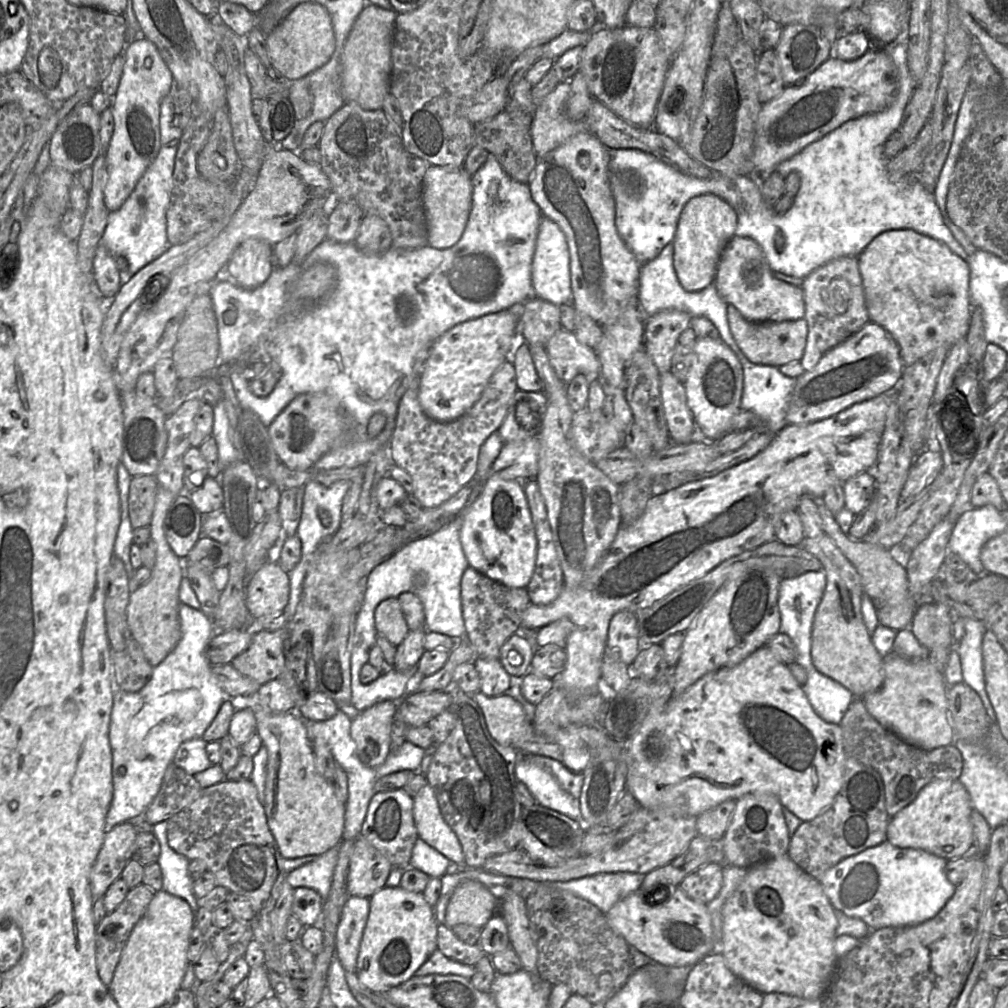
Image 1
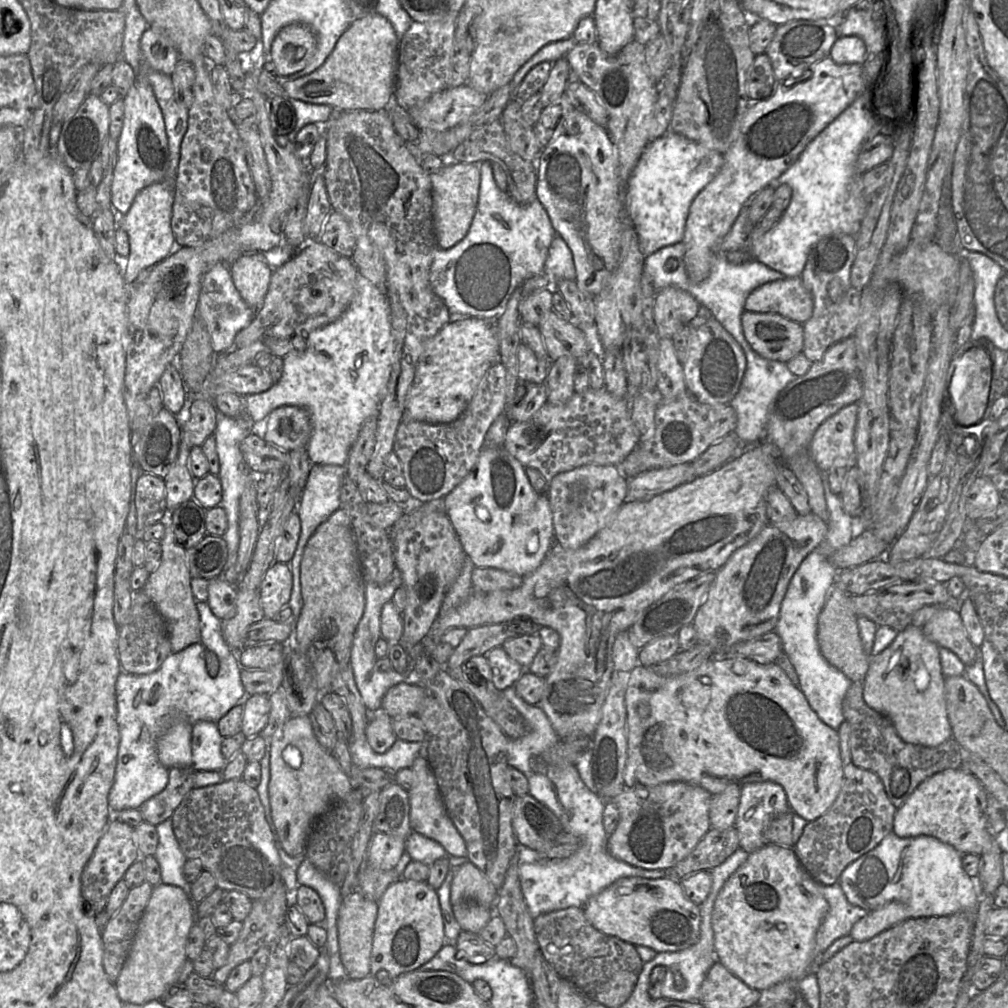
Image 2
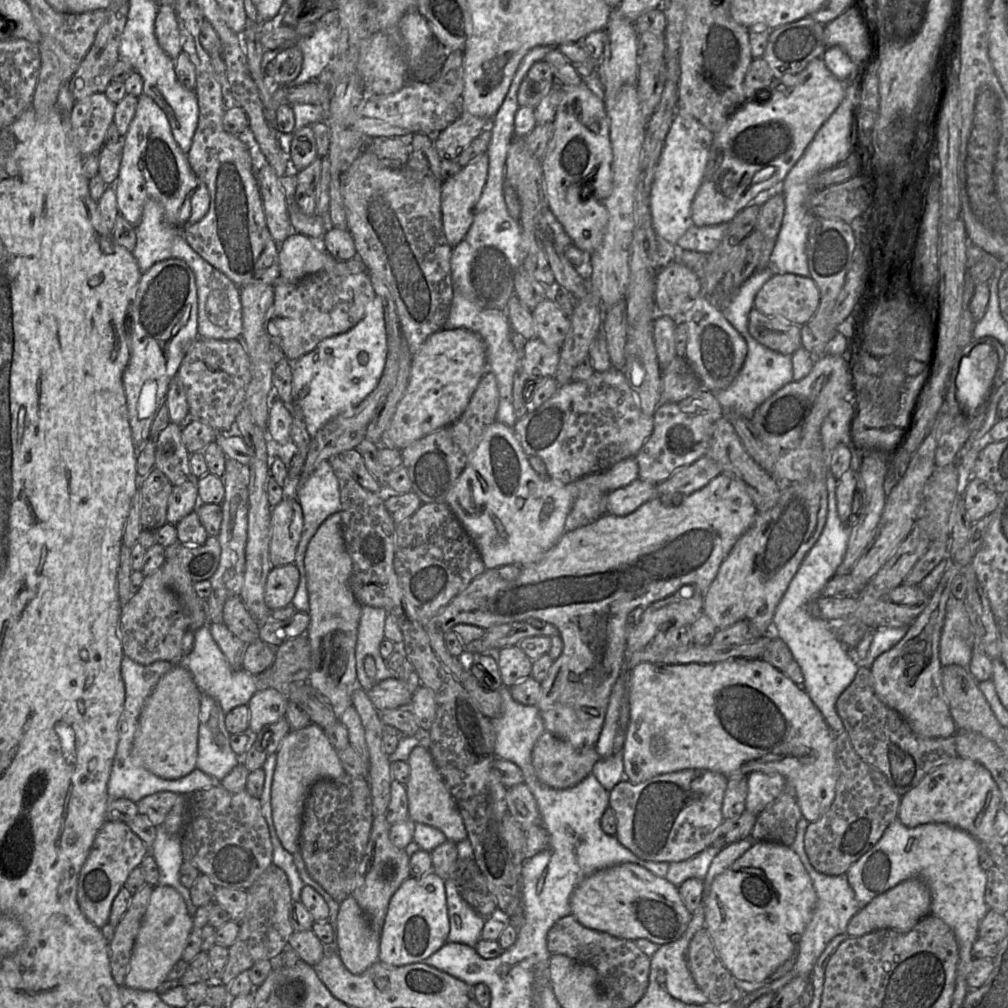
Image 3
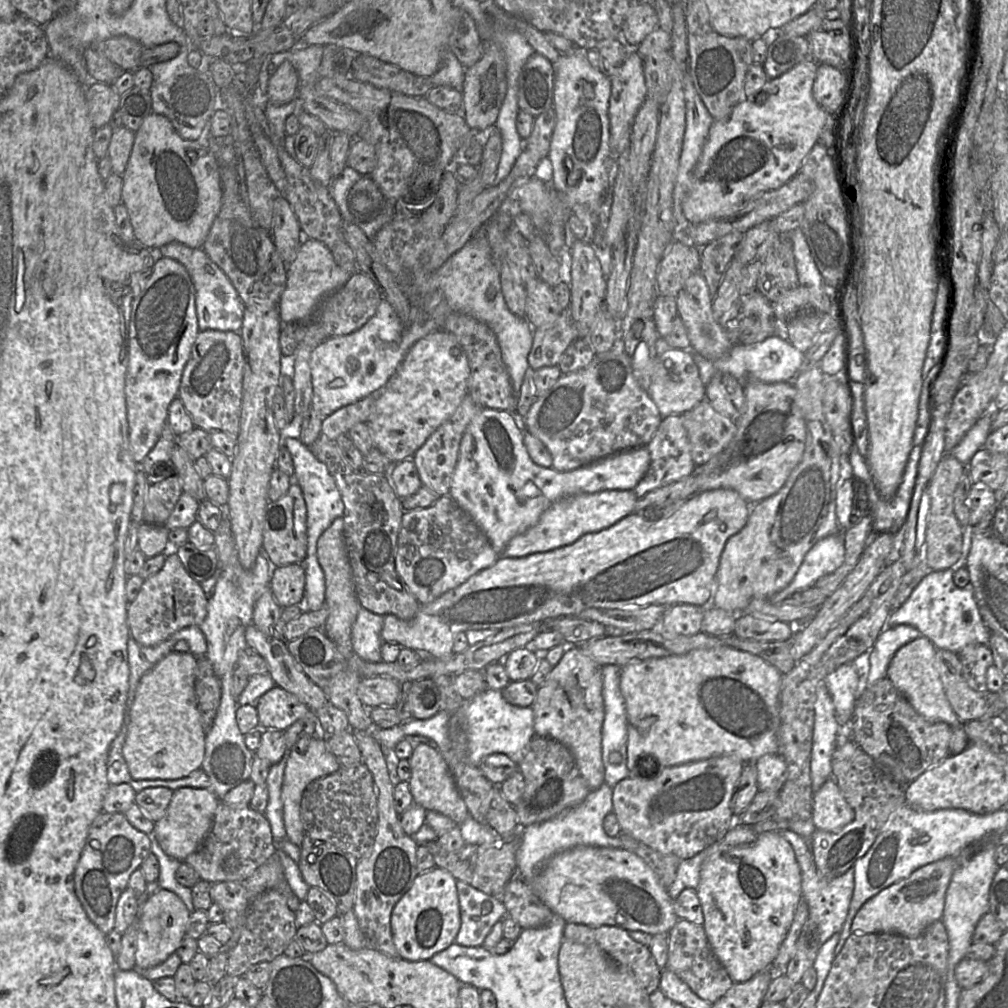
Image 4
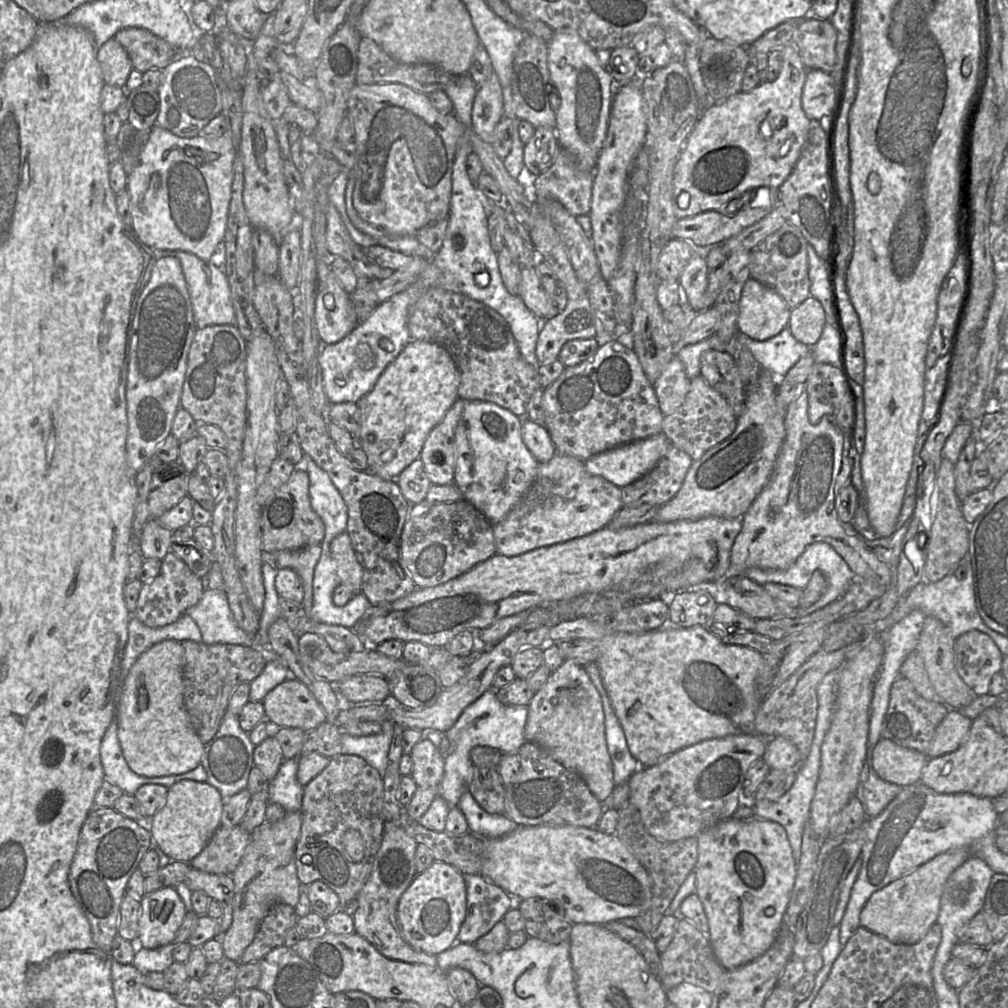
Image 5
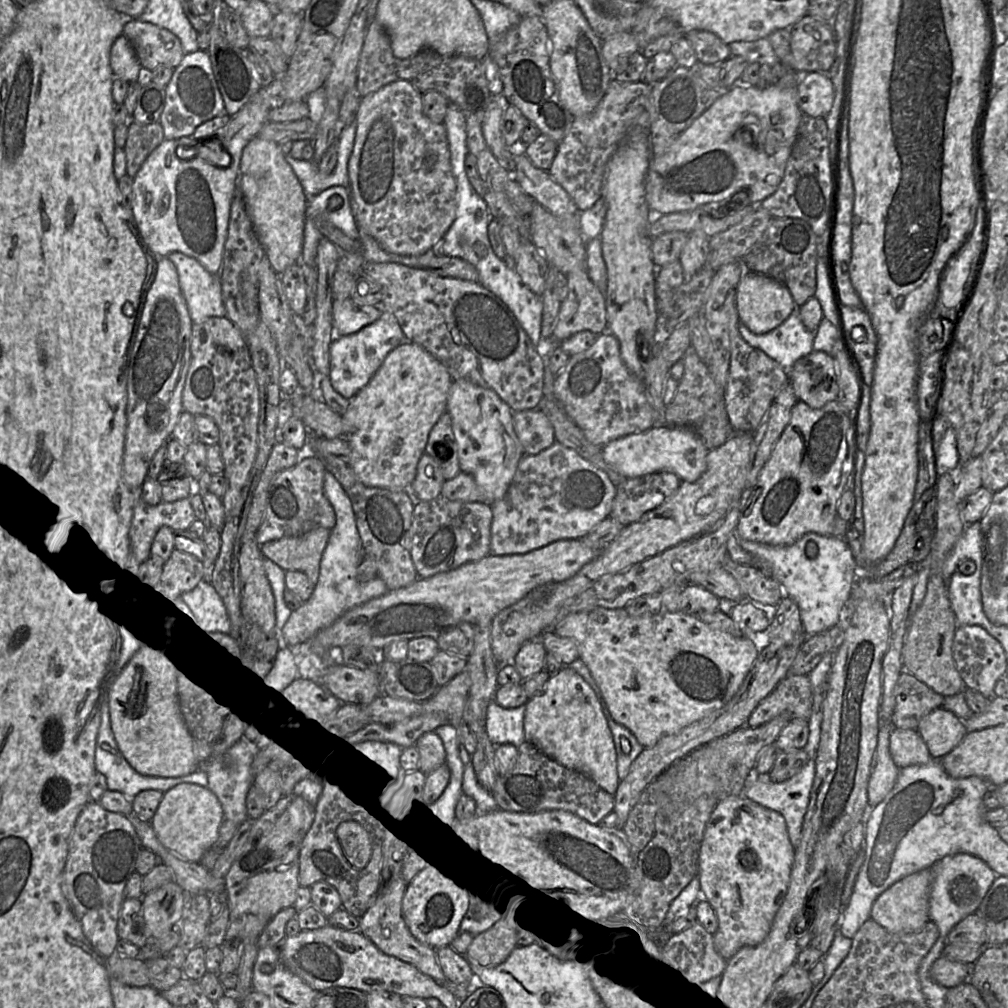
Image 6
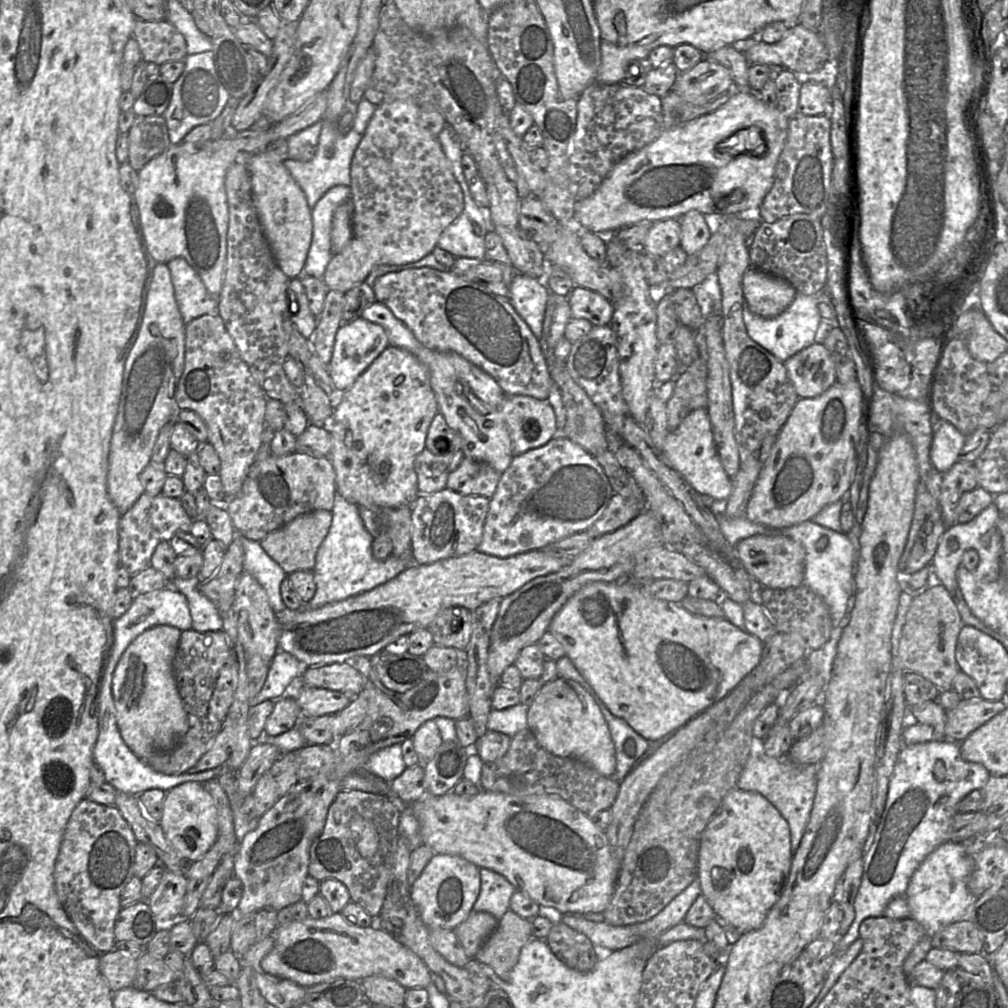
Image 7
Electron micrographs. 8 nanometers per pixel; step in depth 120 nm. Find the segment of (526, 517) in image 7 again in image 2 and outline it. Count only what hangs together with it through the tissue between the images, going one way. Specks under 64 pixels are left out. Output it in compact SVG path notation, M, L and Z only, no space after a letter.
M691 463L644 471L629 478L625 502L648 499L695 478Z

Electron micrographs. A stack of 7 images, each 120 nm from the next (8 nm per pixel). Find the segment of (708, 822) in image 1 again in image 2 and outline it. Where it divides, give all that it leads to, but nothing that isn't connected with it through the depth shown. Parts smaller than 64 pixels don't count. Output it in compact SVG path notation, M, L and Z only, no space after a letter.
M732 784L723 792L712 795L709 805L711 829L725 830L734 826L740 794L741 786Z

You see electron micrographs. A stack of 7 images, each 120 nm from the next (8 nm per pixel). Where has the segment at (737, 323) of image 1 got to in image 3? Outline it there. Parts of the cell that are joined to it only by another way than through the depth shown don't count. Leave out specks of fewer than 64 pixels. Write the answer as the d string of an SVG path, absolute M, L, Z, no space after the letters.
M752 309L748 316L748 332L763 346L792 356L801 345L801 327Z

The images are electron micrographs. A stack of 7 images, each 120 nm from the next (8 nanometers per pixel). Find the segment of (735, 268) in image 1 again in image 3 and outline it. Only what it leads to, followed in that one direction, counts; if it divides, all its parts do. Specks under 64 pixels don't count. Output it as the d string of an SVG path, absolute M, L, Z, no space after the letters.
M775 273L755 296L753 308L803 326L815 315L820 292L810 277Z

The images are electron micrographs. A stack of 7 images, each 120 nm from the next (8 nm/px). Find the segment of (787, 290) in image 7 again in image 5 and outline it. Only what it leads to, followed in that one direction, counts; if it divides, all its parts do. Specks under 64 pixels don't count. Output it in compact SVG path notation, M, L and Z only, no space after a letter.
M750 277L741 292L737 327L740 333L765 341L787 327L790 312L779 294Z

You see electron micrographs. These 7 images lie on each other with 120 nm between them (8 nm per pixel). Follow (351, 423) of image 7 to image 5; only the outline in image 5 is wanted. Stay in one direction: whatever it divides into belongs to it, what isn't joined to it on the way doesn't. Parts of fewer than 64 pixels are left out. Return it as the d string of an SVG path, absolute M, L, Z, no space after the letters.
M410 341L387 366L373 389L358 404L358 444L367 456L370 473L395 481L401 472L420 457L431 430L459 398L460 375L449 352L428 341Z

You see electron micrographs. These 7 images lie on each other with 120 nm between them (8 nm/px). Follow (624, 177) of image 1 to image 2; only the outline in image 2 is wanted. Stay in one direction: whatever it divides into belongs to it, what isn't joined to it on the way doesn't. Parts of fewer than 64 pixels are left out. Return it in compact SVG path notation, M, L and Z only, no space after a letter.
M673 131L649 142L635 166L627 188L626 209L646 257L659 249L683 241L690 206L724 165L718 151Z

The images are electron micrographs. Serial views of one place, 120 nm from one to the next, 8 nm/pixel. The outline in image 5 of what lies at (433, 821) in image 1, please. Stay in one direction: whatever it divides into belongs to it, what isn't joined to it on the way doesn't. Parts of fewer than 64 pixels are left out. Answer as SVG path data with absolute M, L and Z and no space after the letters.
M427 738L417 742L410 752L413 767L411 777L417 787L439 786L443 775L445 758Z

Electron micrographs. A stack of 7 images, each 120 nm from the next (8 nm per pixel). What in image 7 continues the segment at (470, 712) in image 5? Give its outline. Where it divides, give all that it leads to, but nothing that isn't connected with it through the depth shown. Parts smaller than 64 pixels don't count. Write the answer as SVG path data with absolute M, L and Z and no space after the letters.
M520 703L503 710L493 708L488 715L487 729L512 738L528 728L527 711L528 706Z

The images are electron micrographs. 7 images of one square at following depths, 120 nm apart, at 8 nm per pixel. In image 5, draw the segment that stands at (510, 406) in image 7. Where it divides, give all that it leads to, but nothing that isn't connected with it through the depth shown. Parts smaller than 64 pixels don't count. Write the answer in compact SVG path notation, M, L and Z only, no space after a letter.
M523 417L521 432L525 445L539 463L548 462L556 454L555 445L542 423Z

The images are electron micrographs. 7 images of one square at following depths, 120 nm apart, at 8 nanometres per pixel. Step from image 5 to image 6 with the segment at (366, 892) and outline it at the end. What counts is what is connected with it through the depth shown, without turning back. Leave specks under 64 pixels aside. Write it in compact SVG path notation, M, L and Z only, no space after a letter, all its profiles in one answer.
M402 872L398 876L393 876L389 881L384 881L382 885L380 884L373 902L359 918L359 931L385 954L413 964L422 973L445 985L458 1000L465 1000L471 994L472 984L454 984L448 981L440 966L437 951L418 941L410 932L402 912L402 901L407 886Z

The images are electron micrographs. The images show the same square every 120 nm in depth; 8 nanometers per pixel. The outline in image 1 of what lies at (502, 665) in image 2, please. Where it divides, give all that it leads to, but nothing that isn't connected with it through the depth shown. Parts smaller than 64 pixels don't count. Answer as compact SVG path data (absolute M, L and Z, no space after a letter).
M477 658L473 662L480 676L480 692L487 696L502 695L514 682L499 659Z

